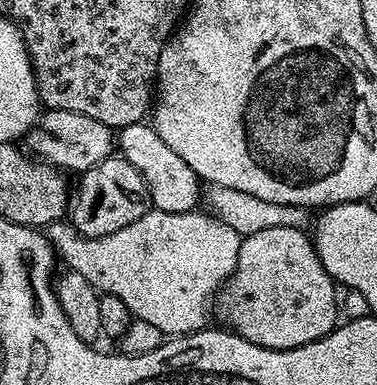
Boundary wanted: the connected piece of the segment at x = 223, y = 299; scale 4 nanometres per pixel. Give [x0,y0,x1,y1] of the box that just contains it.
[215,227,339,351]

